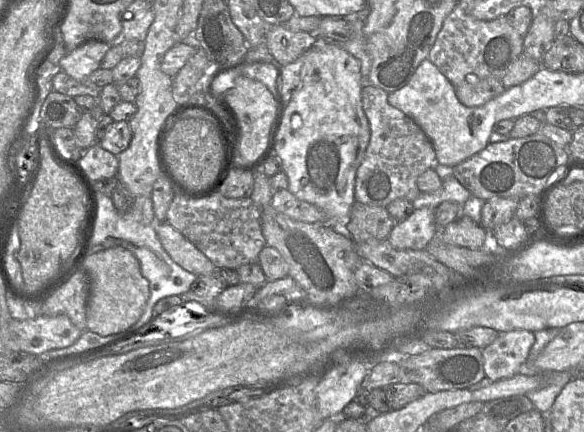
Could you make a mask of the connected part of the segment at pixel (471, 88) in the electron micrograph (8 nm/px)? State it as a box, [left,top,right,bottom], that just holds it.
[454,75,506,107]

